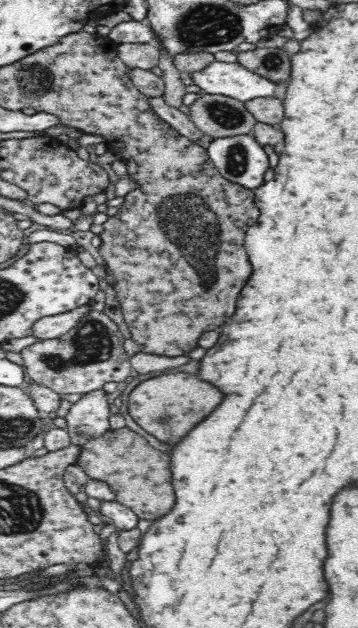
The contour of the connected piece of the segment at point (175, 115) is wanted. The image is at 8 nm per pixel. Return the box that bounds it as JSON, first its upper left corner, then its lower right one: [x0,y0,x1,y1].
[148,97,204,141]

